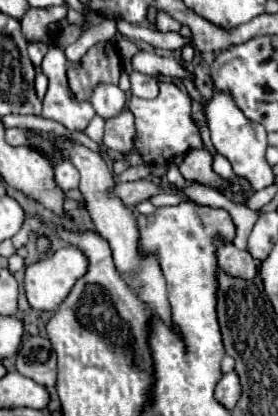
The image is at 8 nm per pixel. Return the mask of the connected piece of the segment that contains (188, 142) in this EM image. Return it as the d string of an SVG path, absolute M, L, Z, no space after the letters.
M159 83L159 97L155 99L129 99L129 111L135 115L135 125L137 125L137 139L135 139L135 151L125 155L123 159L117 159L113 165L115 173L123 173L127 167L141 165L141 163L167 163L171 157L191 151L191 149L201 149L203 141L199 135L197 125L193 123L191 117L191 99L187 93L183 93L177 85L173 83Z

